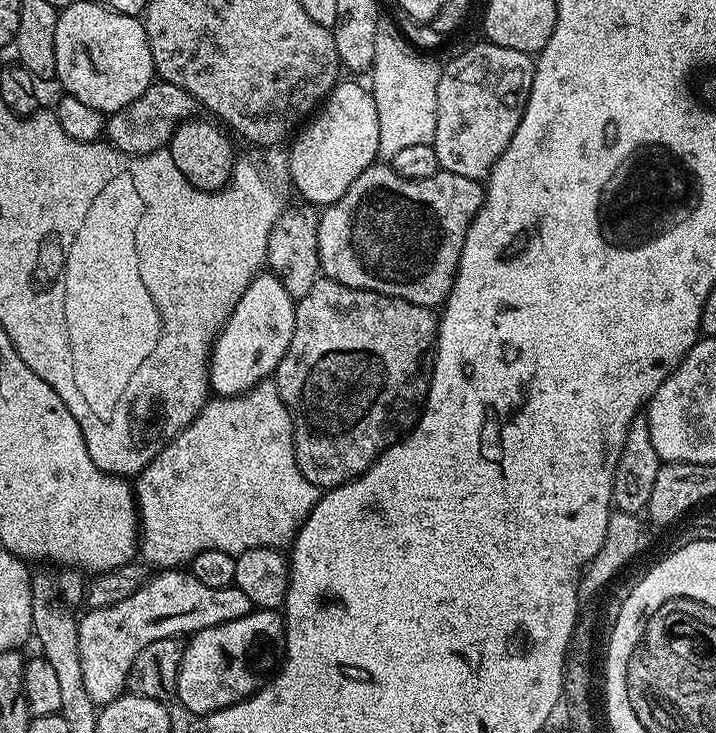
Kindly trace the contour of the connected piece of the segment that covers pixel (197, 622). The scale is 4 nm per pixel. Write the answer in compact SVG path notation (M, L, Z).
M160 570L155 573L149 579L147 584L144 584L142 587L137 590L134 594L130 594L130 598L122 598L122 602L117 602L115 606L106 606L105 608L94 608L88 611L85 611L85 616L83 617L82 615L79 617L78 620L78 658L82 660L82 683L83 685L86 686L86 694L90 696L92 701L98 706L103 706L105 704L109 704L110 702L114 702L119 696L125 695L127 686L128 686L128 675L130 674L130 666L134 666L134 658L138 658L138 654L142 654L142 650L146 650L146 646L150 646L150 642L158 642L159 640L170 640L173 638L188 638L191 637L193 634L197 632L201 632L202 630L206 630L207 628L213 628L214 626L218 626L222 622L230 622L234 618L242 618L245 616L250 611L253 611L253 604L250 602L250 598L246 598L246 594L242 594L242 590L238 590L235 586L231 586L229 588L224 588L224 589L214 589L209 586L205 586L202 582L198 582L198 578L192 576L191 571L188 570Z

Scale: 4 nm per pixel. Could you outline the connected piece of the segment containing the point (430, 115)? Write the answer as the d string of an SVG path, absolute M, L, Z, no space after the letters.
M388 18L381 19L376 26L374 42L374 62L370 69L372 84L370 91L374 98L374 106L378 110L378 157L381 161L390 162L394 154L403 148L431 144L434 138L434 126L438 126L438 78L440 77L441 61L431 60L423 56Z

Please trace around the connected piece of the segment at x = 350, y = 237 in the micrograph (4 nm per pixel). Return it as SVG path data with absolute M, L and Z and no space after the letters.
M374 163L354 178L350 190L346 190L338 202L327 205L319 213L320 271L342 286L363 292L381 292L383 296L396 296L414 306L435 309L443 305L452 292L464 239L478 210L484 205L485 191L481 181L462 178L462 174L441 170L430 178L407 180L387 163Z

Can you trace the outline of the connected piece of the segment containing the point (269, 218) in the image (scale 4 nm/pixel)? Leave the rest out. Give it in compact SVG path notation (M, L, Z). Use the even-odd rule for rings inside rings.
M167 150L152 152L149 156L133 159L129 164L132 165L127 165L126 170L134 178L134 186L144 203L144 213L138 222L138 234L136 235L138 270L140 271L142 282L146 286L146 290L150 290L150 298L154 298L154 306L160 311L160 337L158 338L158 346L154 346L150 358L146 358L146 362L140 367L140 371L136 373L136 376L130 378L130 382L126 385L124 401L116 407L114 418L109 418L108 424L100 424L100 420L96 420L96 416L92 416L92 412L84 412L84 404L72 404L68 408L80 424L80 429L86 442L86 450L90 450L90 458L94 458L94 466L98 466L110 476L121 478L135 477L183 428L190 426L190 422L194 422L194 418L204 409L204 405L208 403L210 399L208 358L212 354L212 343L215 342L216 337L224 329L224 323L230 318L234 306L238 306L238 298L242 298L242 294L246 294L246 286L250 286L252 279L261 275L268 258L270 232L274 230L274 224L278 222L282 211L280 196L276 193L275 186L260 173L258 165L251 164L248 160L237 159L235 161L231 180L224 187L218 189L217 192L204 192L201 188L194 187L184 177L182 170L178 170L178 166L174 166L174 158Z

